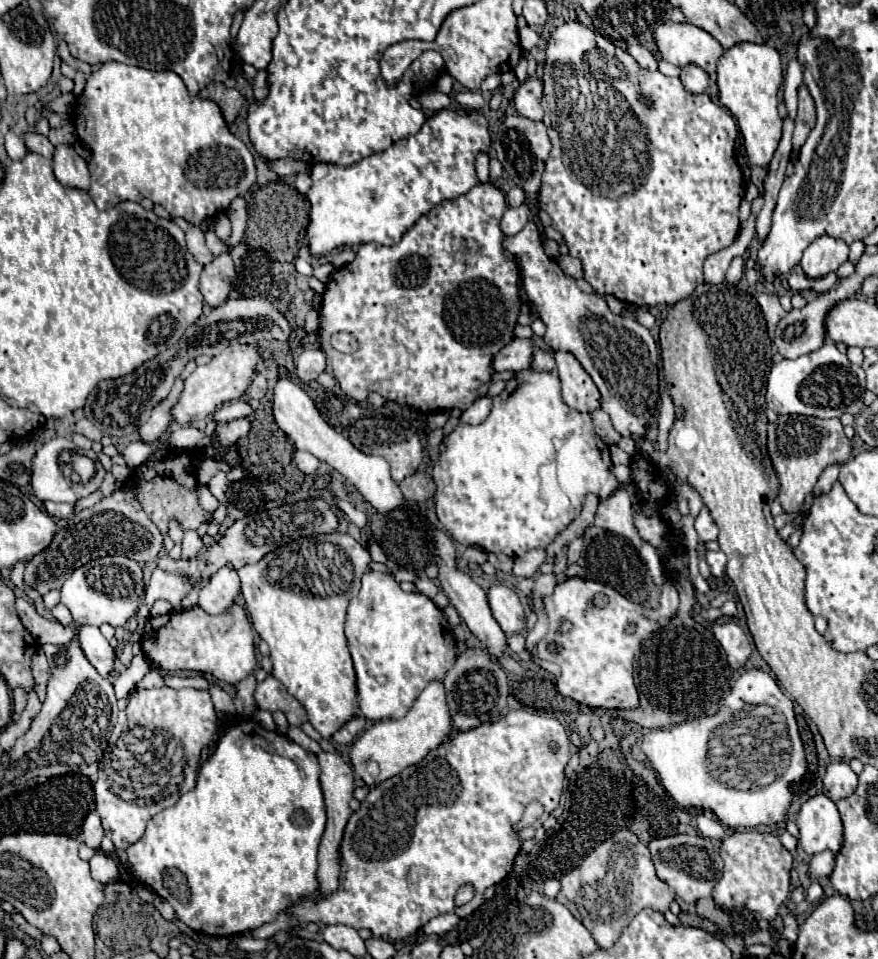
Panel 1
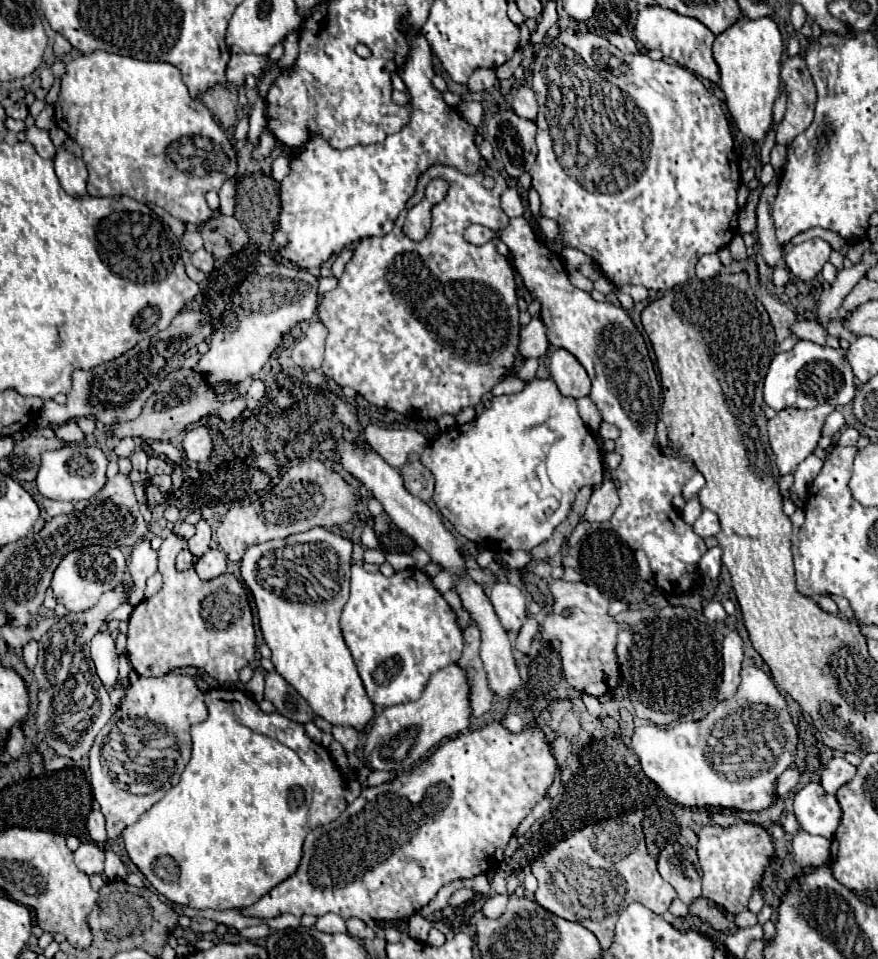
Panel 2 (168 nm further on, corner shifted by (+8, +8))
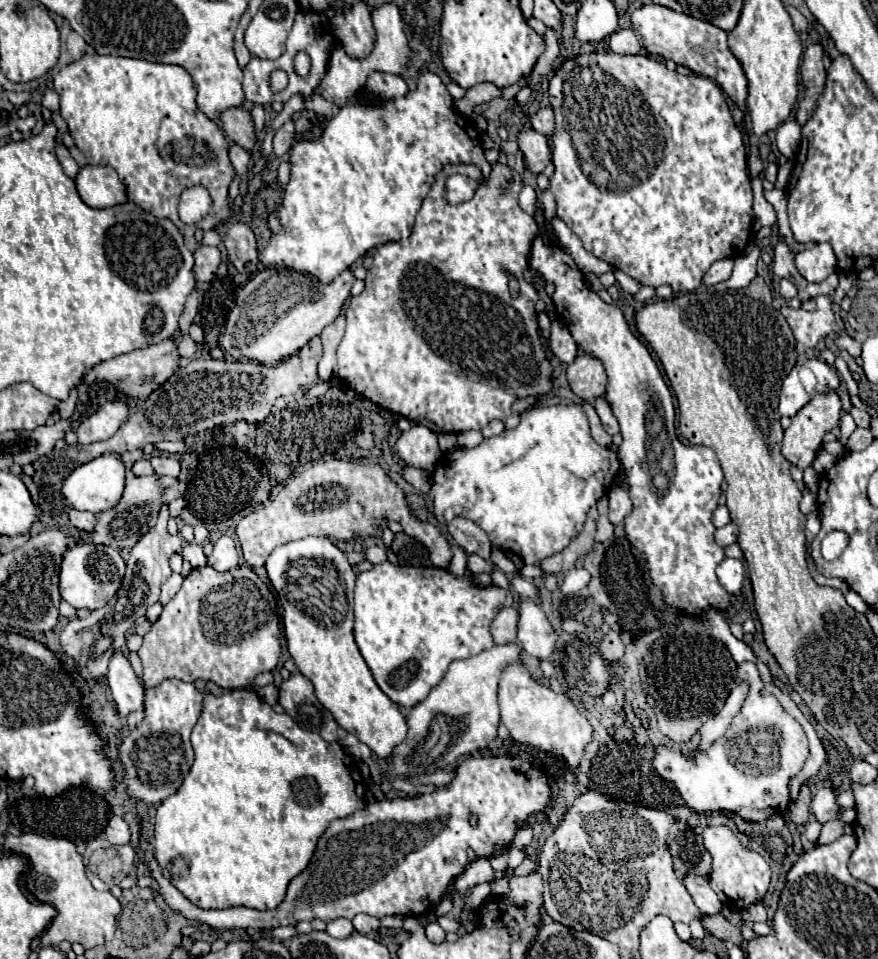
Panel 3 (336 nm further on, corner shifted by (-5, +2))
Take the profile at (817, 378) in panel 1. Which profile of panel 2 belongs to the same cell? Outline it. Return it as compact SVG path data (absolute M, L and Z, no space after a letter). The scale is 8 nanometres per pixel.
M799 341L791 351L777 353L765 377L765 403L775 411L785 407L813 409L819 403L831 403L833 407L851 403L855 395L853 371L847 363L843 363L843 355L845 351L821 347L811 341Z

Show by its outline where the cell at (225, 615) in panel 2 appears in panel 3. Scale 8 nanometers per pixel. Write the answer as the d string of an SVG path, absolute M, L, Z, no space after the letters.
M210 565L192 569L180 591L164 605L138 651L146 687L164 679L208 679L224 689L252 687L254 677L272 671L280 659L280 617L272 591L250 567L216 573Z

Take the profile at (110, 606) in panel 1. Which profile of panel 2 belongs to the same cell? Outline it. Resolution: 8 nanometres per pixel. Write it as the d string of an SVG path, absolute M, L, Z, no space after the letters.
M101 545L83 547L83 549L67 553L61 559L61 563L57 565L53 573L51 589L55 593L57 603L63 603L69 611L79 613L79 611L91 609L105 591L121 585L125 579L125 569L127 569L125 555L119 549L101 547Z

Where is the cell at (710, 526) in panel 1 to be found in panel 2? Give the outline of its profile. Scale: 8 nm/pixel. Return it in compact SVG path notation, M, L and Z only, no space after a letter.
M703 509L701 517L695 521L693 529L695 529L695 533L697 533L699 537L707 539L707 537L711 537L711 535L717 535L721 527L719 527L719 519L717 519L717 515L715 515L713 511L709 511L709 509Z

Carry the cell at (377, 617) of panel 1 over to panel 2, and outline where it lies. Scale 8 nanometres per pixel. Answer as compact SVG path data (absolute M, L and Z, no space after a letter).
M353 565L351 595L341 615L341 629L375 707L419 699L427 679L449 663L459 661L465 647L455 611L435 589L431 577L417 567L385 577Z

